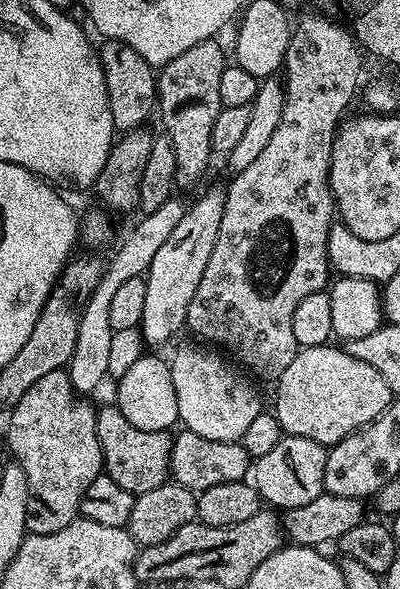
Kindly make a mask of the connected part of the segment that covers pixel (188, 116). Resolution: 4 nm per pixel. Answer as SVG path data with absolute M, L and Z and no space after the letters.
M217 38L200 41L192 49L172 57L156 75L158 80L158 101L164 133L176 149L177 186L190 187L206 171L212 156L212 125L223 106L220 101L220 76L228 65L228 55L222 52Z

